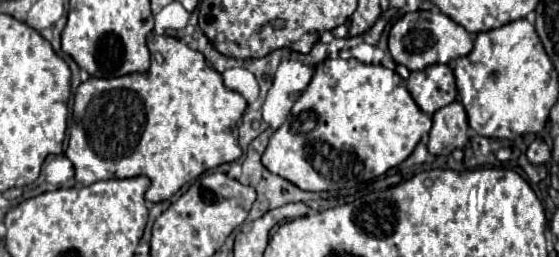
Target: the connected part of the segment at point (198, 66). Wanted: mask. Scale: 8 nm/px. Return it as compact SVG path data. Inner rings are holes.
M149 33L147 47L151 51L151 67L145 73L129 73L123 77L89 77L79 85L69 123L69 145L65 155L75 167L75 179L91 185L103 179L125 179L145 175L151 179L147 201L159 203L171 199L183 185L195 181L201 173L237 161L241 147L233 135L233 127L241 119L247 101L223 85L221 73L205 63L203 53L191 49L177 37Z

